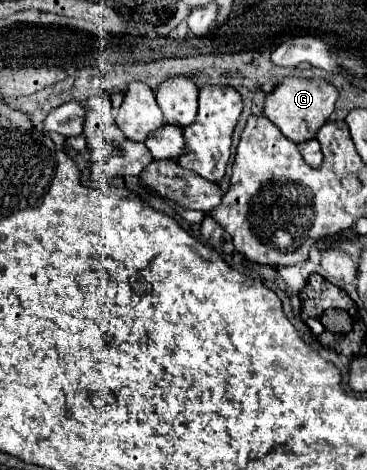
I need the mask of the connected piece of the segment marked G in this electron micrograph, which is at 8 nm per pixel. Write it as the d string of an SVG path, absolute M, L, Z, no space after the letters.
M284 77L280 85L272 93L266 95L266 105L264 105L264 115L294 143L308 141L316 137L316 131L326 123L326 119L334 111L334 101L336 101L336 87L322 77Z

